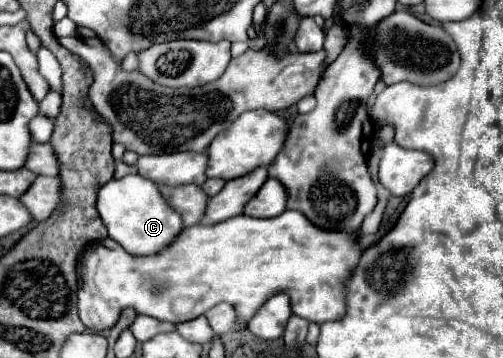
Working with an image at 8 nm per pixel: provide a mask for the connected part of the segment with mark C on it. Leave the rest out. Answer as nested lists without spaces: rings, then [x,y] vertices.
[[[139,174],[111,180],[97,194],[97,210],[109,230],[109,238],[117,240],[131,254],[155,254],[167,248],[185,228],[181,216],[167,204],[159,186]]]

